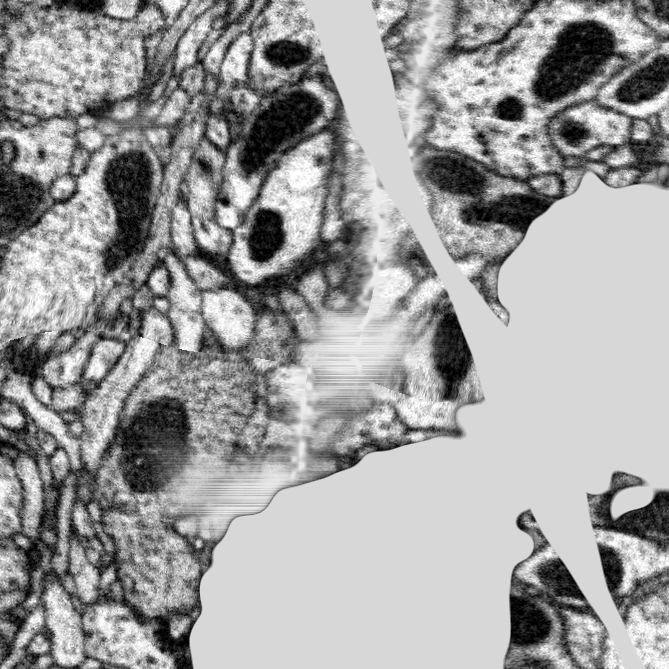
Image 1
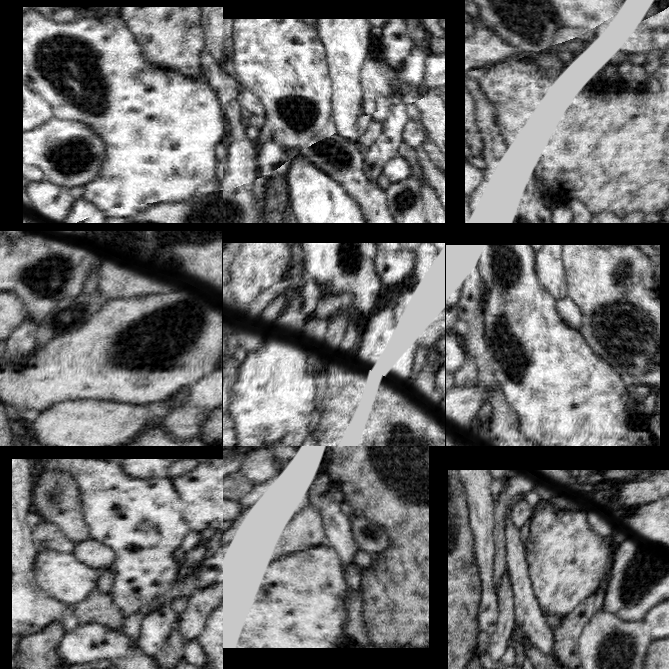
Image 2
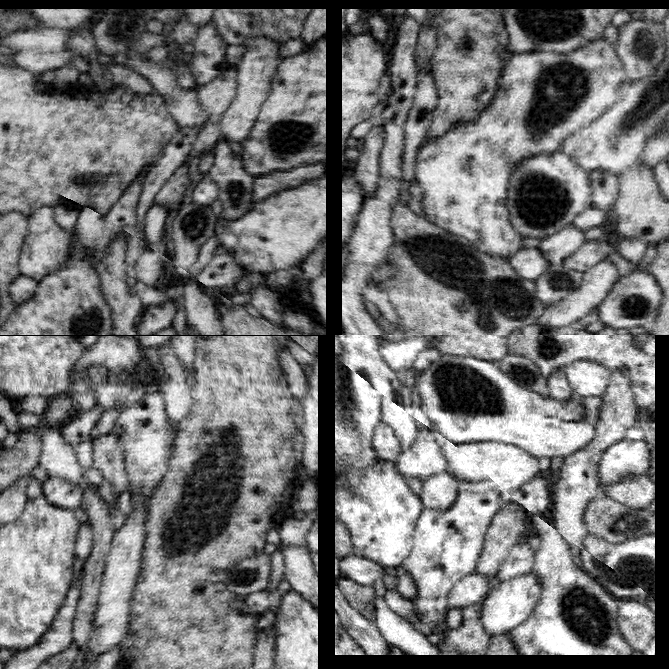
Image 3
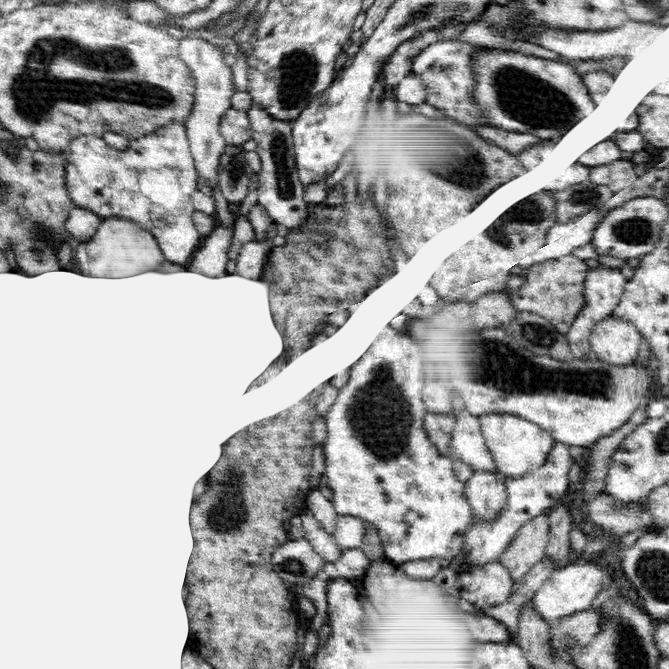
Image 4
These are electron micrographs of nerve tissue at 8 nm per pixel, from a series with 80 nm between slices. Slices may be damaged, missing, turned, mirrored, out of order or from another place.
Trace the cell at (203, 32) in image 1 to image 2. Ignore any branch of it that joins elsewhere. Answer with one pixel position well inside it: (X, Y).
(435, 115)

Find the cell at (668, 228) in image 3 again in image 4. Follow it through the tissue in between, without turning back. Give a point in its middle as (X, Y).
(660, 127)

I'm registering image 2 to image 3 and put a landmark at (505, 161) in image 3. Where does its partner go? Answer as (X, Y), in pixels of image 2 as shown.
(119, 120)

